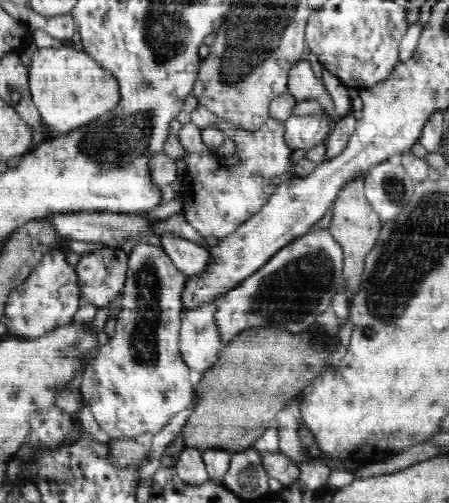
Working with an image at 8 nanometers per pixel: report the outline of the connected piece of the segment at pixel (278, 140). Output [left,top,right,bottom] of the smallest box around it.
[178,105,296,239]

